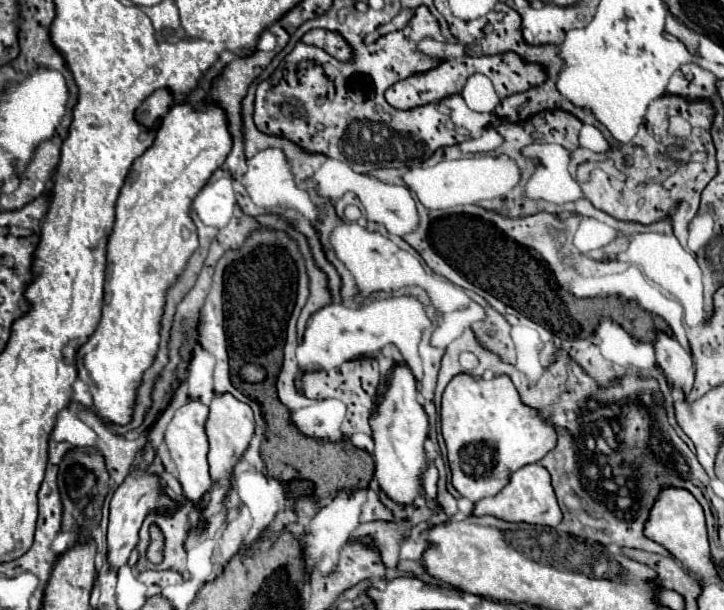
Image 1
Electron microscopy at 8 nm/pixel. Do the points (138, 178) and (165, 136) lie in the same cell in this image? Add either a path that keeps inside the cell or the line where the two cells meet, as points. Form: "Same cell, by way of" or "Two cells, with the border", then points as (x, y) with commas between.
Same cell, by way of (147, 178), (169, 153)

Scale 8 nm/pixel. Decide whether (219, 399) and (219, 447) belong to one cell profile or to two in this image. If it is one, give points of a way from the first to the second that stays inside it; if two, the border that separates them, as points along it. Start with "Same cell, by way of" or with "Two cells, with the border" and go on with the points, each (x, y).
Same cell, by way of (220, 423)

